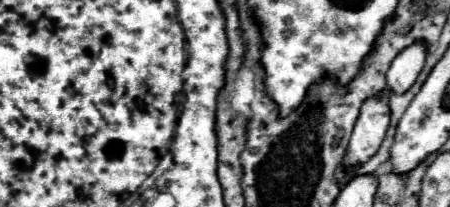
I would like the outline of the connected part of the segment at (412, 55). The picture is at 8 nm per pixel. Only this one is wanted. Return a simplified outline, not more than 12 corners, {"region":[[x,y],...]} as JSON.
{"region":[[415,40],[391,64],[387,86],[405,92],[425,66],[427,44]]}

